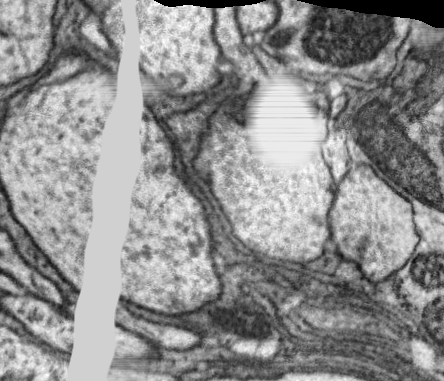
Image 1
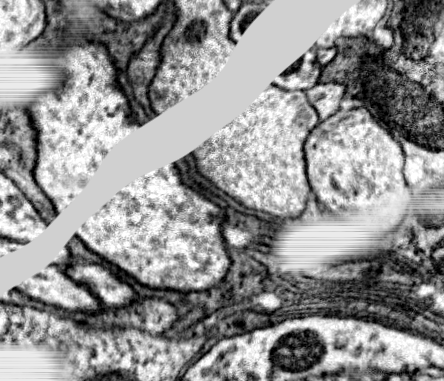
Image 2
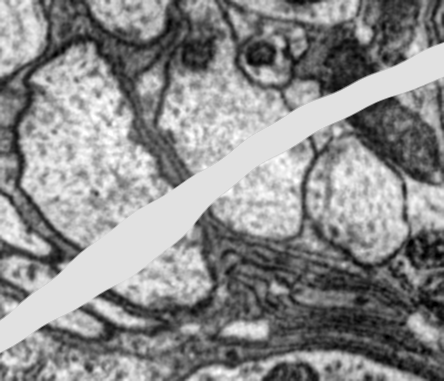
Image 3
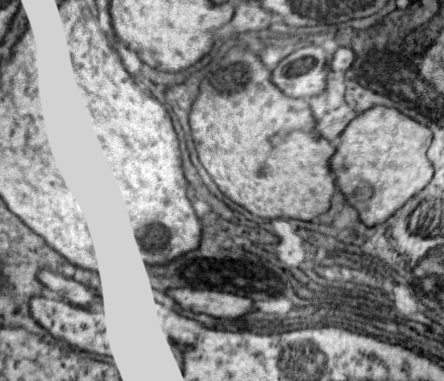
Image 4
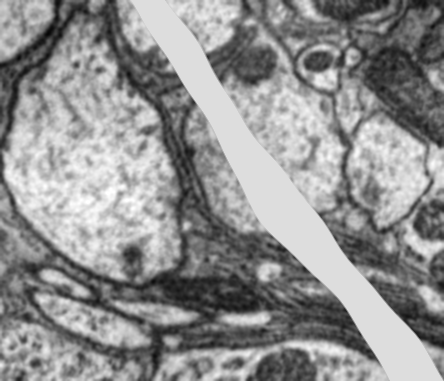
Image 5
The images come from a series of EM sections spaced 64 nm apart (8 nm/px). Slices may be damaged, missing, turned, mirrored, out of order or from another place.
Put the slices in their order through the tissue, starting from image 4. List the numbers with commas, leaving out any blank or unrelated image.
4, 5, 1, 3, 2

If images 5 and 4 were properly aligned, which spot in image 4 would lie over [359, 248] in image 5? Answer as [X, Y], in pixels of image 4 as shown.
[346, 250]

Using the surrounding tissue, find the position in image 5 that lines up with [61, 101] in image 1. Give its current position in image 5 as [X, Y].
[77, 84]

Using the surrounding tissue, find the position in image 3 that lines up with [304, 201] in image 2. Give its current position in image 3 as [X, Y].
[292, 227]

